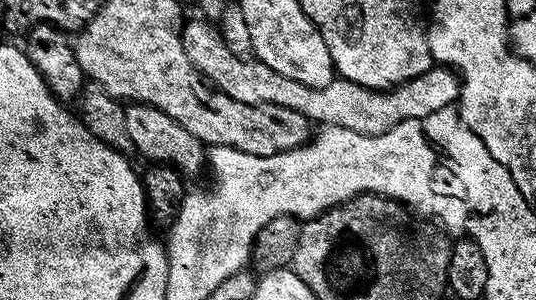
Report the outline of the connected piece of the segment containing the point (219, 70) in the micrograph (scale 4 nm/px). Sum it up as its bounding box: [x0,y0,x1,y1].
[182,20,460,137]

